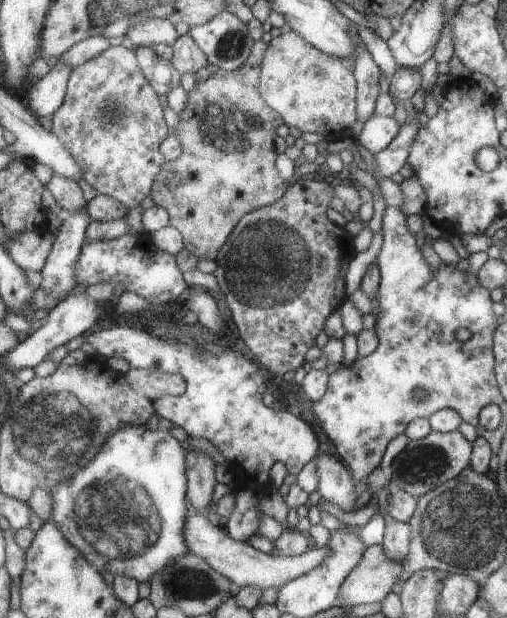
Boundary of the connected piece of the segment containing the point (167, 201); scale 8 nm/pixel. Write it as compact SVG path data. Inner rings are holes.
M261 39L255 40L252 43L250 54L248 58L233 71L223 71L218 70L217 72L210 74L210 76L204 81L195 81L193 87L185 93L186 102L184 103L184 108L177 114L178 121L176 127L171 131L172 134L179 140L181 144L181 153L176 160L164 161L161 164L160 170L156 173L154 177L154 182L152 183L149 195L152 202L157 207L162 207L166 210L169 224L168 226L175 228L182 235L183 248L190 252L191 255L196 256L196 258L202 260L215 260L218 249L223 245L226 237L231 233L234 225L238 222L238 219L247 212L257 209L258 207L269 205L271 202L278 200L285 191L287 184L280 178L278 171L276 170L274 159L276 158L276 152L274 151L274 138L276 137L274 131L275 128L280 125L283 120L280 118L279 114L276 114L260 96L257 86L259 83L259 74L261 69L261 60L265 54L266 43ZM168 172L174 172L176 177L180 178L180 183L174 189L167 189L164 184L164 179Z

